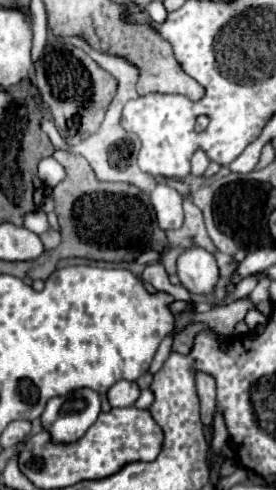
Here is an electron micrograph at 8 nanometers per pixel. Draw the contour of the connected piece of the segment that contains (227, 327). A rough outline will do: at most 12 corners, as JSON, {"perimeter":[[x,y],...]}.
{"perimeter":[[247,298],[209,312],[175,318],[175,332],[191,322],[205,322],[217,334],[231,336],[237,322],[255,308]]}

